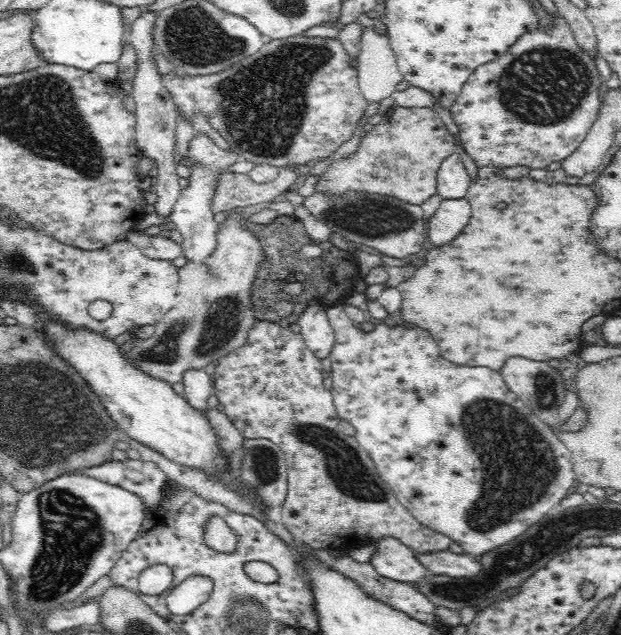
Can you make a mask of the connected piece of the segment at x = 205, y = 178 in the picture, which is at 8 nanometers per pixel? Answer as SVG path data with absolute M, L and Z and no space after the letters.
M201 133L195 134L193 140L189 143L187 156L192 161L189 185L183 187L183 190L179 190L179 196L173 202L171 214L167 216L142 214L133 221L132 225L134 231L144 233L153 226L165 226L168 223L175 224L177 232L180 232L183 236L183 242L180 246L184 250L184 257L201 266L215 250L217 246L216 236L219 231L215 213L209 209L211 194L213 194L213 185L211 184L213 184L217 172L221 172L221 170L222 172L229 172L231 169L241 167L242 163L234 153L223 150L207 135Z

